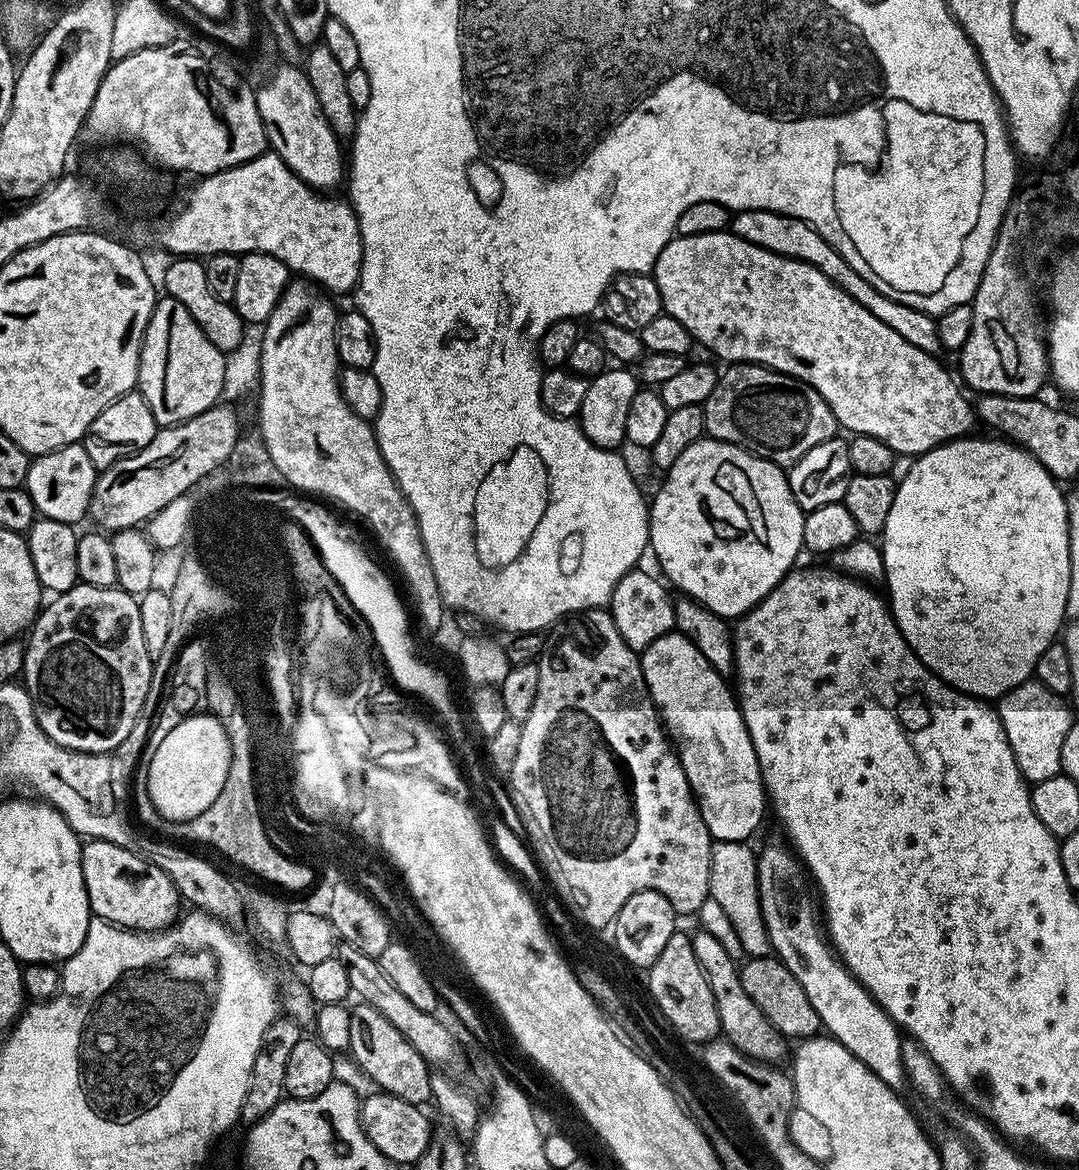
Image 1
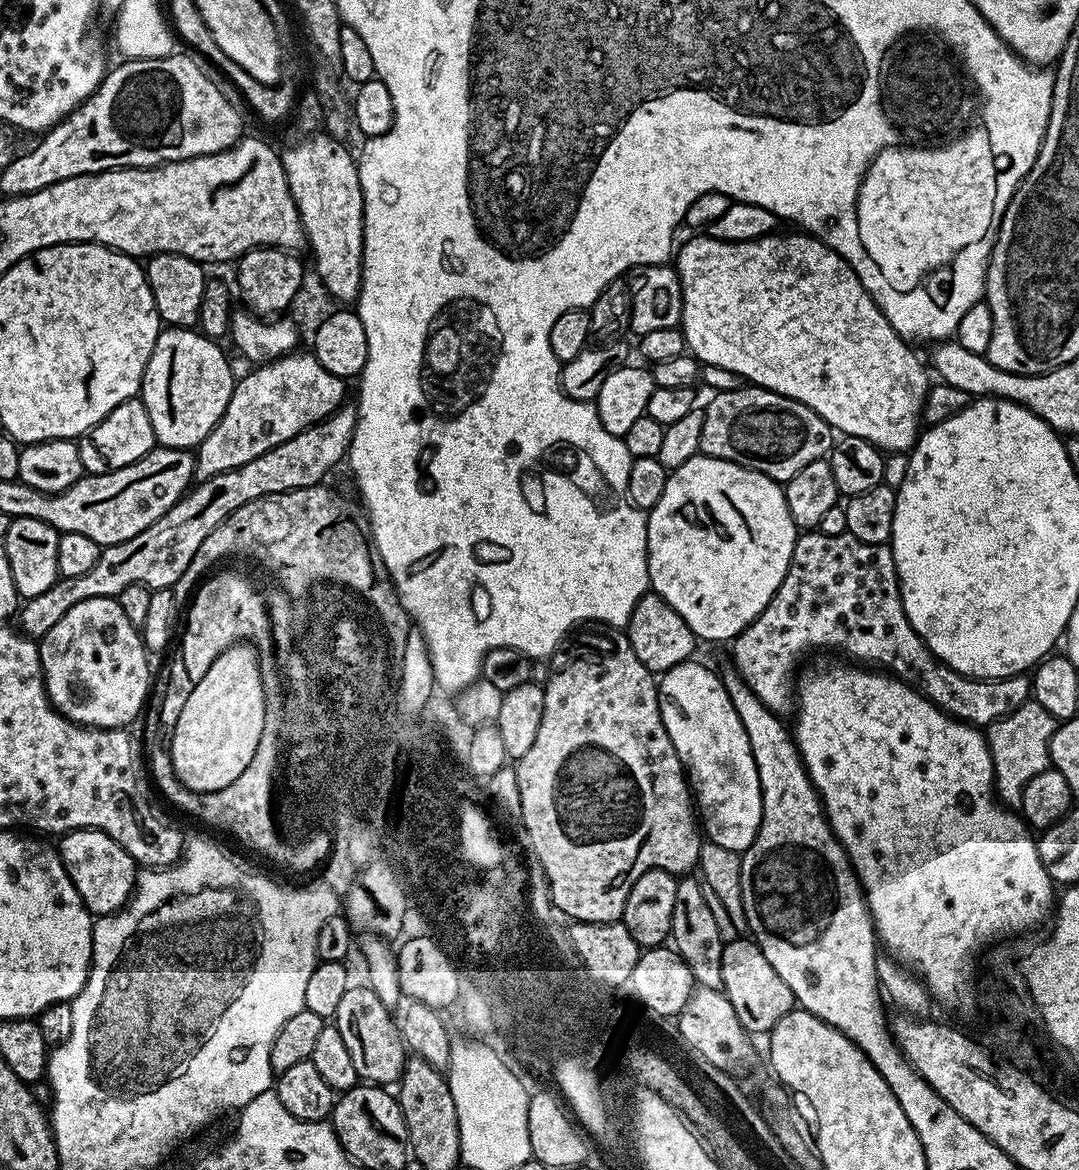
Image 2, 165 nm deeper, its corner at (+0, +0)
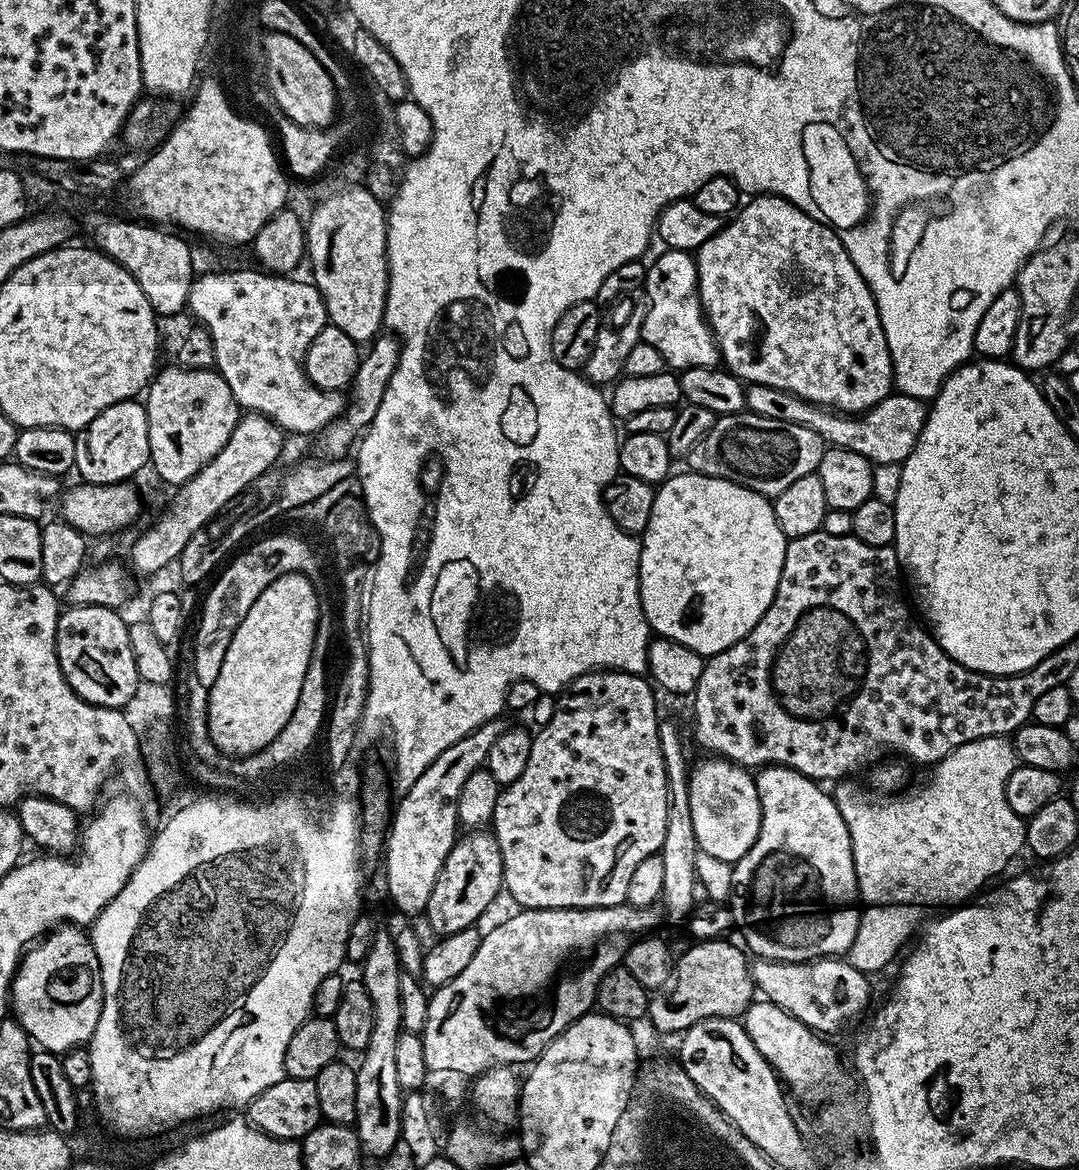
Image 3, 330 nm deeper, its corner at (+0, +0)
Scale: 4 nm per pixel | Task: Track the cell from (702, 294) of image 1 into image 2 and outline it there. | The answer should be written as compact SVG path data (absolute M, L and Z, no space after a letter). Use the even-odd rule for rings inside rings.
M800 230L792 231L796 232L788 232L785 236L773 234L757 240L738 242L722 242L707 234L696 234L693 235L696 236L693 240L686 241L681 248L679 245L674 256L674 267L682 286L682 318L679 327L684 333L687 351L695 356L701 365L709 364L722 366L722 370L734 370L734 374L738 374L741 381L749 385L768 388L771 392L777 392L786 398L794 398L810 406L810 410L814 410L814 414L818 414L837 433L866 438L877 448L887 450L889 453L907 453L915 445L918 429L922 424L924 399L927 398L930 387L929 369L926 364L924 369L923 362L912 353L913 345L899 336L894 326L890 326L890 322L882 314L872 295L862 286L858 274L854 274L852 267L840 257L840 254L811 234L805 234Z

